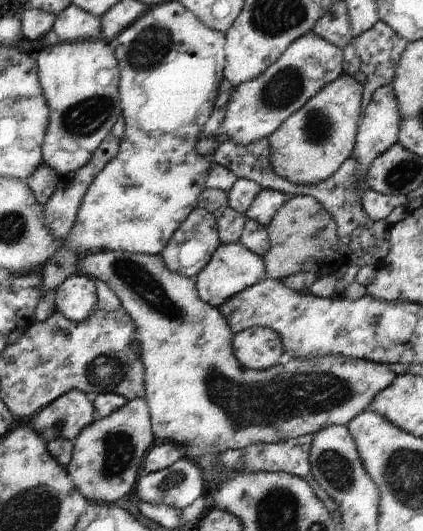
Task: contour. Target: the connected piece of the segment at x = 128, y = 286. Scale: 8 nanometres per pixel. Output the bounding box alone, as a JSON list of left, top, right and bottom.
[79,251,397,462]

